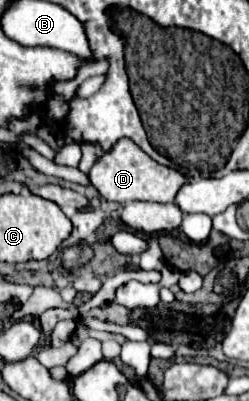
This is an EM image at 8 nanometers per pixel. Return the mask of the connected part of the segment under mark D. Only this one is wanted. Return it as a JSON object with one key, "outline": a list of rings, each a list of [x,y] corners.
{"outline":[[[119,140],[113,152],[103,154],[101,160],[89,172],[91,186],[109,202],[129,202],[129,200],[149,200],[149,202],[173,202],[177,190],[185,182],[183,174],[157,164],[153,158],[145,156],[137,144],[131,140]]]}

